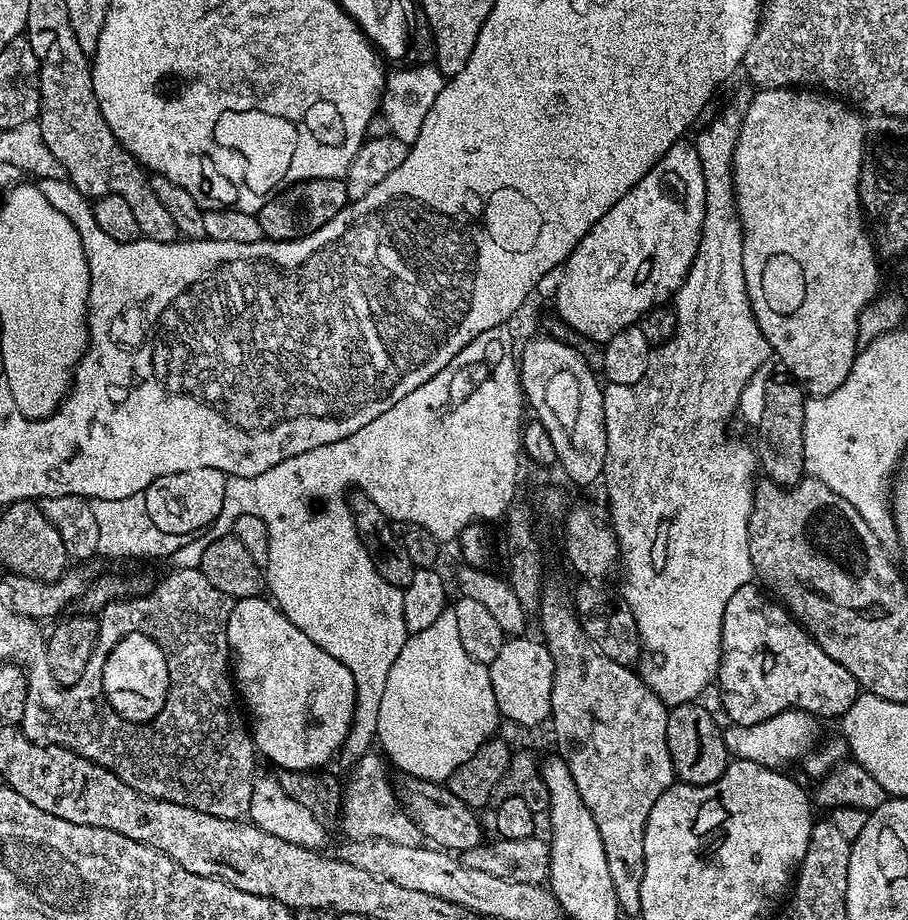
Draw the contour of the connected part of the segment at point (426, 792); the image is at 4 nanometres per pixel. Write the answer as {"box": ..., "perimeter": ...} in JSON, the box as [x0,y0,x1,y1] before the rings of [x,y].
{"box":[394,775,482,854],"perimeter":[[[401,775],[399,779],[400,781],[395,781],[394,791],[400,801],[400,805],[408,811],[408,817],[416,823],[421,837],[423,837],[429,845],[442,848],[446,852],[459,854],[482,843],[480,820],[476,817],[479,815],[477,815],[473,808],[466,806],[466,802],[454,798],[454,794],[450,794],[447,786],[435,780],[423,780],[417,776]]]}

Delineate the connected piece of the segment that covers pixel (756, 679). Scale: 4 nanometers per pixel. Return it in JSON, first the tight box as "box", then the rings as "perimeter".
{"box":[718,583,862,724],"perimeter":[[[750,583],[734,590],[730,602],[726,602],[726,614],[722,618],[718,691],[723,715],[728,715],[732,724],[757,724],[793,710],[806,712],[813,718],[843,718],[862,689],[854,674],[850,674],[846,666],[834,662],[826,650],[818,647],[807,631],[796,623],[787,608],[765,595],[755,583]]]}

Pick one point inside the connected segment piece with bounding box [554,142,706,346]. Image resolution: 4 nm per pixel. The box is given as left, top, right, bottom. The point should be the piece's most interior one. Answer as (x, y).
(635, 258)

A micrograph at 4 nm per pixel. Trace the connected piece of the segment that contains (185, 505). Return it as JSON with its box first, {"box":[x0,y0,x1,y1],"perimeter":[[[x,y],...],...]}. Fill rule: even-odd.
{"box":[143,468,225,537],"perimeter":[[[206,468],[166,474],[162,479],[155,480],[151,487],[143,492],[146,510],[162,531],[185,537],[199,533],[212,524],[222,510],[225,479],[225,473],[213,472]]]}

